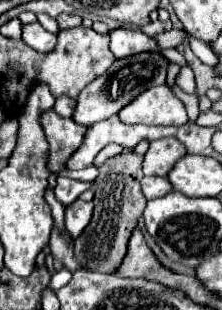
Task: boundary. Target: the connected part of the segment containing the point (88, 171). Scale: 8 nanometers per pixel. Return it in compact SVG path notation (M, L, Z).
M91 165L82 170L67 170L65 169L60 174L67 176L72 179L80 180L83 182L93 182L99 175L98 168Z

